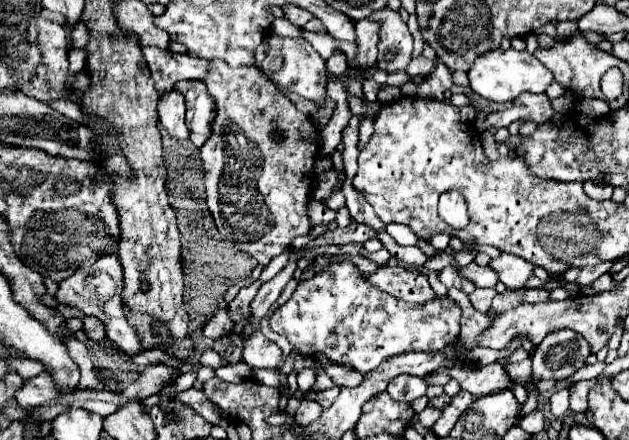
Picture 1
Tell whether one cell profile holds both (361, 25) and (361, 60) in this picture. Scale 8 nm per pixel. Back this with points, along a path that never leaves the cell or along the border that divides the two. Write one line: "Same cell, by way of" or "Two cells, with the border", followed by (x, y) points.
Same cell, by way of (365, 43)

